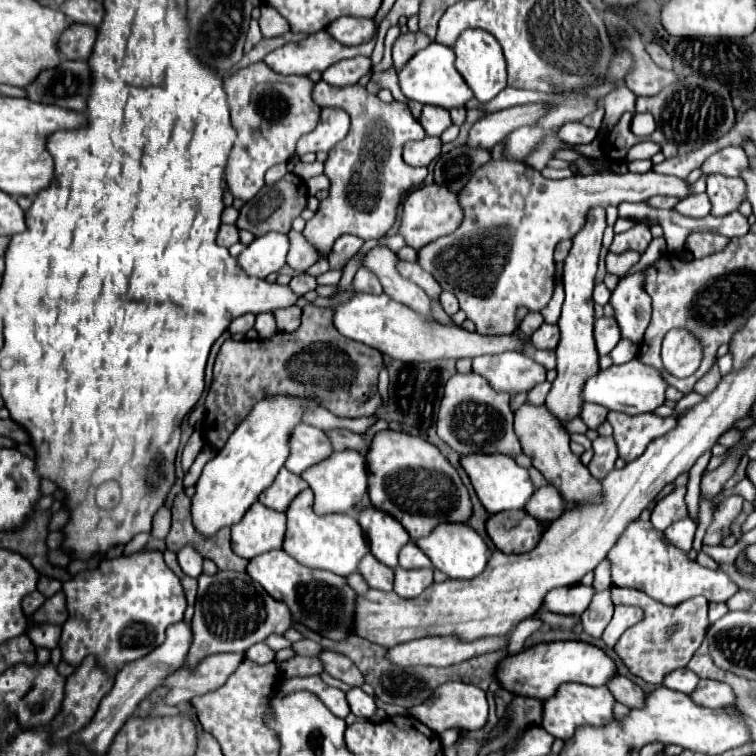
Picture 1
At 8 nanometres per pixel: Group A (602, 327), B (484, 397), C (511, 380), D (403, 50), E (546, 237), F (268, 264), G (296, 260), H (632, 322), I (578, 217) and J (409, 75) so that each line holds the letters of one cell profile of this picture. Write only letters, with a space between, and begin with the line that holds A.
A
B
C
D
E I
F
G
H
J

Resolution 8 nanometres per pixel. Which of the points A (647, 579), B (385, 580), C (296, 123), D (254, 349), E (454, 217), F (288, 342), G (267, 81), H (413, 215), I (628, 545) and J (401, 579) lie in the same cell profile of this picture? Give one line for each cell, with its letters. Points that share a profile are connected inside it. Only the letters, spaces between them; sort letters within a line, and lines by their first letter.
A I
B
C G
D F
E H
J

